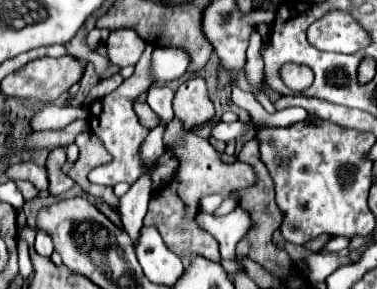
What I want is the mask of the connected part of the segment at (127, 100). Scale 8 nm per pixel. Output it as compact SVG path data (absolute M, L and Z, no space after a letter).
M147 45L143 57L135 65L135 73L129 79L125 79L119 89L115 89L113 93L109 93L109 95L105 95L103 99L97 101L97 103L101 103L101 113L97 117L97 123L93 125L93 131L97 133L97 137L101 137L101 141L105 143L105 149L113 155L113 161L103 165L101 169L93 169L89 173L91 183L113 187L119 181L125 181L125 183L133 185L133 181L137 181L137 177L141 177L145 173L145 165L142 165L139 149L141 149L141 141L145 141L145 133L149 133L149 129L139 123L137 113L133 111L133 103L153 83L151 55L153 55L153 45Z

